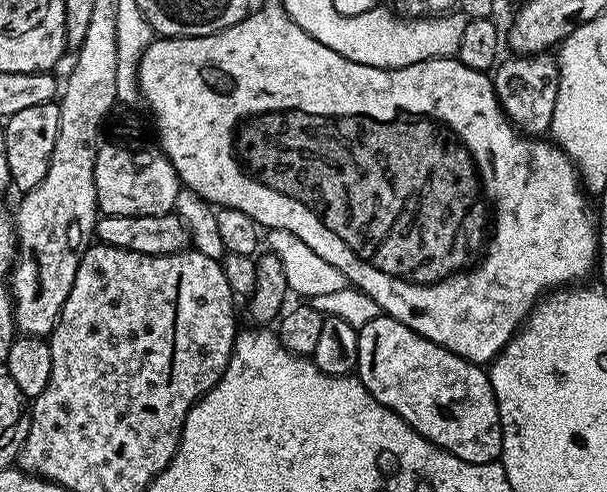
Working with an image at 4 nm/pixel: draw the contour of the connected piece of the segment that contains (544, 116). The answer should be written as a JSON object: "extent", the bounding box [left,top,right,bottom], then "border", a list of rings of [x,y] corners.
{"extent":[492,53,558,137],"border":[[[550,53],[514,55],[509,58],[503,58],[492,71],[498,104],[521,134],[527,137],[545,136],[552,125],[552,113],[556,113],[558,60]]]}

